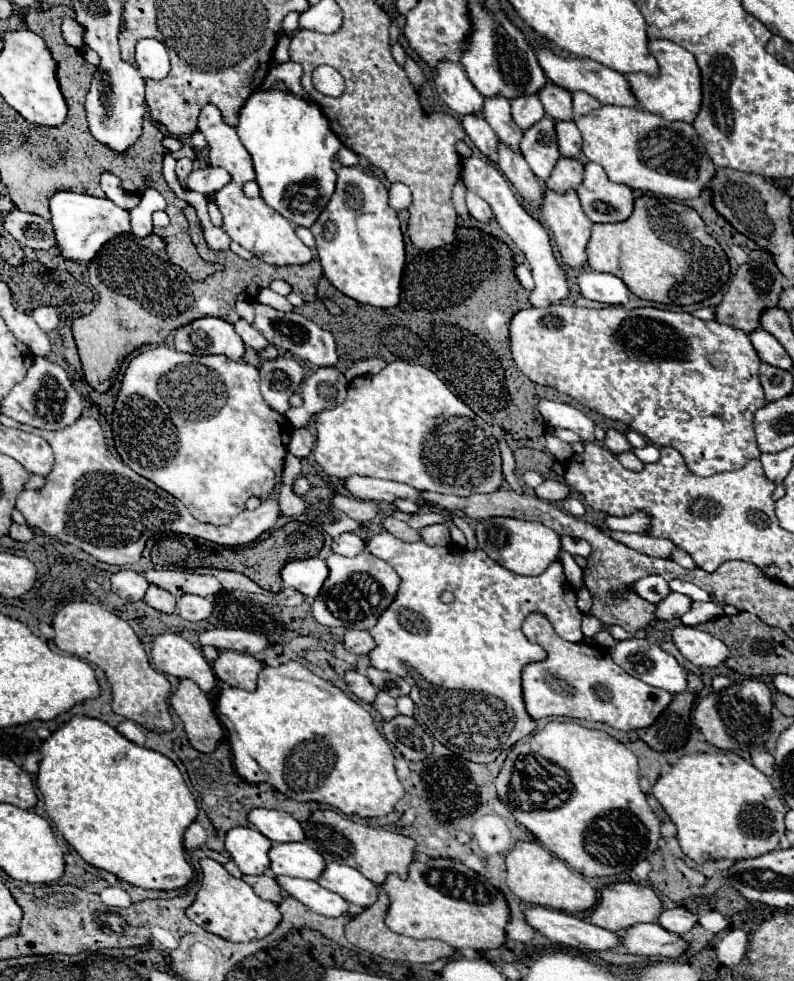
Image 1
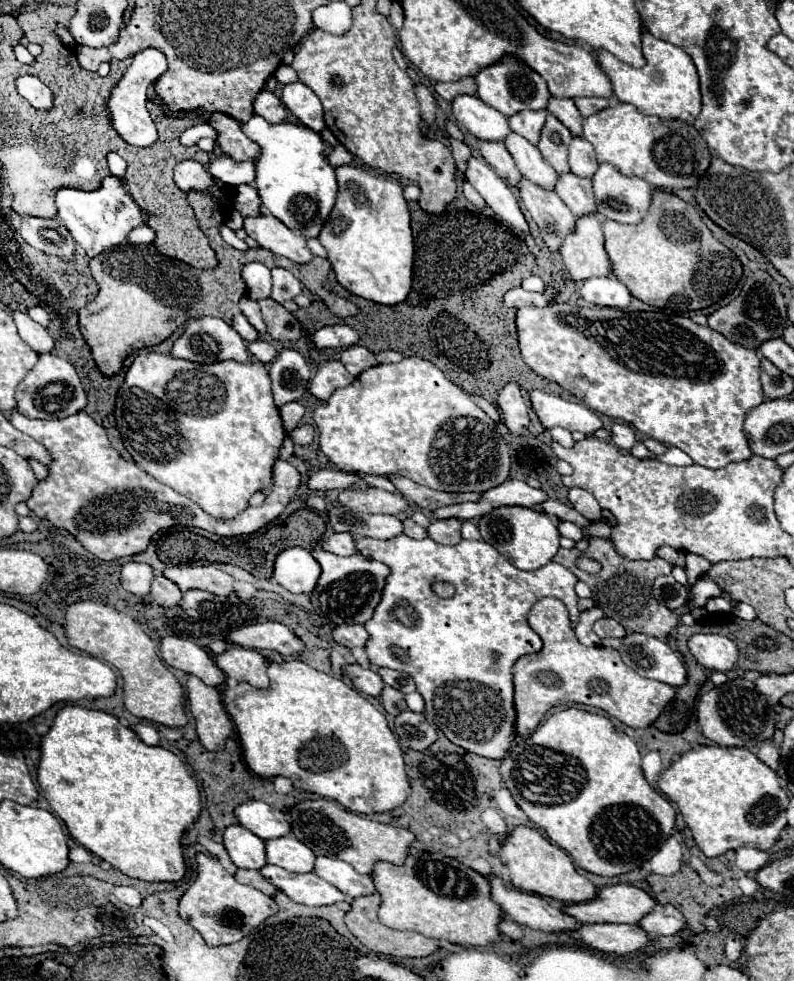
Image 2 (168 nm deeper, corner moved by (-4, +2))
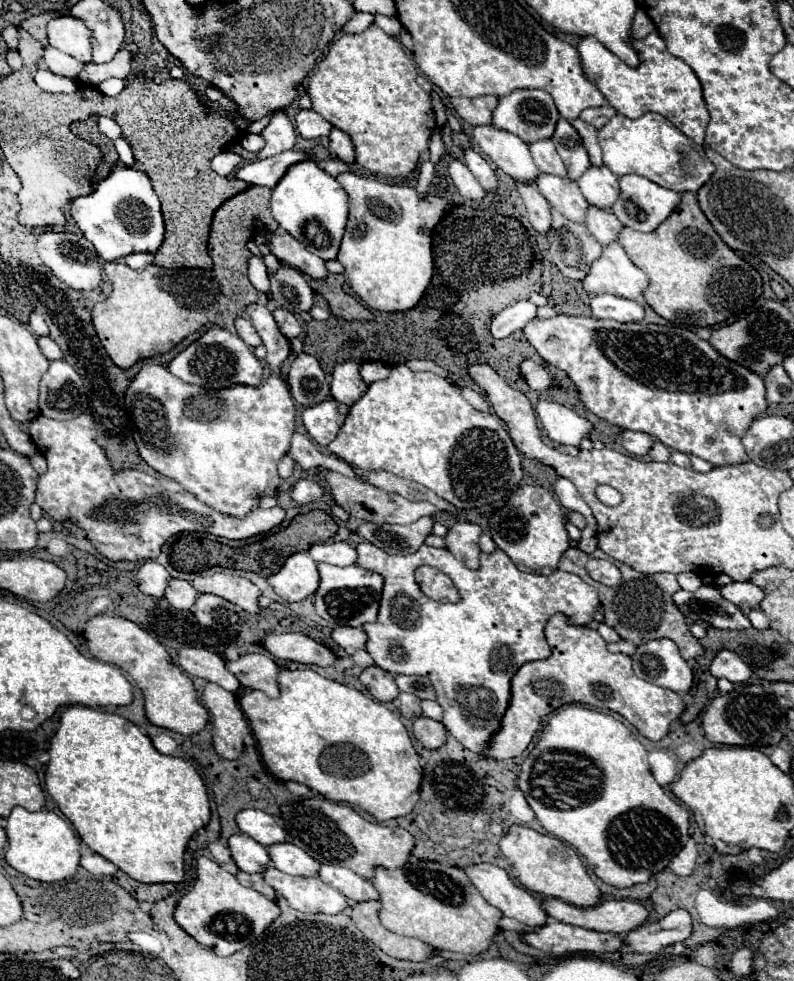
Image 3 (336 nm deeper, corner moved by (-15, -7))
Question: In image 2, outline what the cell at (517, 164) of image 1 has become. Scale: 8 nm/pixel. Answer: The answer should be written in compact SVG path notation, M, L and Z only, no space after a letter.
M527 179L519 185L519 195L531 217L535 219L545 247L559 253L563 239L575 231L575 217L555 191L545 191Z

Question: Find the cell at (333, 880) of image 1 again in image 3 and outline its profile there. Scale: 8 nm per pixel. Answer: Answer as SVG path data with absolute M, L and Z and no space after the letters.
M322 866L320 872L318 872L318 878L322 882L330 884L332 888L340 890L348 900L354 900L354 902L378 900L380 898L380 894L376 892L376 888L372 886L372 882L360 878L350 868L342 868L342 866Z

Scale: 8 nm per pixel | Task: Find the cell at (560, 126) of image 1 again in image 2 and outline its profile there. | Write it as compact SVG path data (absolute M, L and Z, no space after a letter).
M573 137L569 145L569 165L577 177L591 179L599 167L593 145L583 137Z

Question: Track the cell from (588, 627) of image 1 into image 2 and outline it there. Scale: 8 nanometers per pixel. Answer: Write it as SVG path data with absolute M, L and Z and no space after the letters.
M603 617L599 621L595 621L593 625L593 631L603 639L603 637L625 637L627 631L615 621L615 619L609 619L609 617Z

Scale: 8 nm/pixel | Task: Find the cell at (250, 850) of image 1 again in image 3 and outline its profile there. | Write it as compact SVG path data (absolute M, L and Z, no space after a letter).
M236 834L228 840L228 844L230 844L230 852L232 852L236 866L242 872L262 874L268 868L270 864L268 850L262 844L258 844L254 838L246 834Z

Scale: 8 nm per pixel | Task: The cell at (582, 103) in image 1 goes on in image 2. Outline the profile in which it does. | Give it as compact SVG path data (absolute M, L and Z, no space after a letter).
M577 97L573 101L575 101L575 105L577 105L577 109L583 117L589 117L589 115L593 115L593 113L611 105L609 99L601 99L601 97Z

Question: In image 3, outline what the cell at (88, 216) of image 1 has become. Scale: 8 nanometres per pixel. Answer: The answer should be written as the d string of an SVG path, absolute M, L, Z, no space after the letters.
M118 164L106 180L112 180L112 184L102 182L92 194L80 196L70 204L70 214L84 238L94 244L98 256L106 262L134 252L156 252L164 242L164 220L160 200L154 194L150 180L140 170L124 168L122 164Z

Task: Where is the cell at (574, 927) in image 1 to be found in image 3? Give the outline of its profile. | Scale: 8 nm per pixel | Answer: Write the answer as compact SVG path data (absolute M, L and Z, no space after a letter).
M474 864L466 868L466 874L486 902L502 910L504 916L516 918L528 928L542 928L546 924L548 914L542 902L524 888L518 888L504 868L494 864Z

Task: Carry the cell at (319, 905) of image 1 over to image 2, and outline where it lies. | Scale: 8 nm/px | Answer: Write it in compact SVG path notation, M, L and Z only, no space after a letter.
M265 865L259 871L269 883L273 883L279 891L283 891L289 899L301 905L333 905L339 901L345 901L347 897L335 889L331 883L323 881L315 873L291 873L277 865Z

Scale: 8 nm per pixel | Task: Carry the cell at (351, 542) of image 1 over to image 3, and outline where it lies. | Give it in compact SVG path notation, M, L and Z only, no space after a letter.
M348 542L316 544L308 550L308 554L316 562L328 562L328 564L336 564L336 566L350 566L350 564L356 564L356 560L358 560L356 548L350 546Z

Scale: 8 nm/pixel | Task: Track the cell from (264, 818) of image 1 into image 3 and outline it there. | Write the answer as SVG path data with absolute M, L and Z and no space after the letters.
M242 810L236 816L236 824L238 824L238 828L244 834L254 838L262 846L272 846L272 844L286 842L284 828L278 826L276 820L268 812L262 812L262 810Z

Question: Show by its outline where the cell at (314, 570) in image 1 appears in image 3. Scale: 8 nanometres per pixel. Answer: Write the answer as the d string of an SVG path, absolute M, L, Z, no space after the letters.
M296 552L286 560L280 572L268 578L268 582L286 602L300 602L314 596L320 584L320 574L316 562L306 552Z

